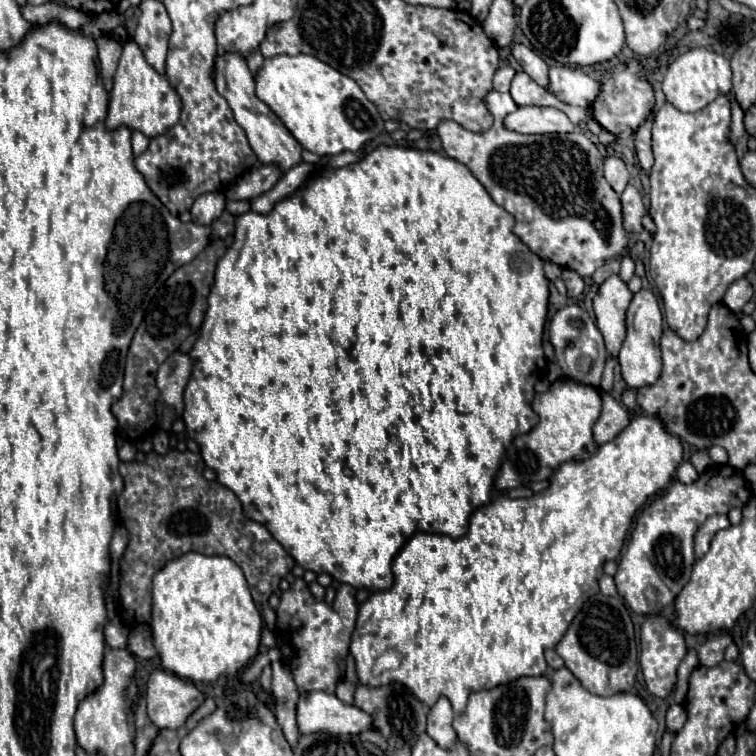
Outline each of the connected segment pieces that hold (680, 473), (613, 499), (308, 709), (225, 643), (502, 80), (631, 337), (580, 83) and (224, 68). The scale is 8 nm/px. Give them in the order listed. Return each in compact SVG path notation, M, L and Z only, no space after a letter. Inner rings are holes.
M681 462L679 468L677 468L677 478L683 482L683 484L689 484L697 478L697 470L693 468L691 462Z
M635 414L635 416L631 416L631 424L619 436L615 436L611 442L599 446L597 454L593 454L589 460L561 464L561 468L553 474L551 486L547 490L543 490L531 498L505 498L505 496L501 496L501 498L495 498L493 502L477 508L471 516L469 532L463 538L453 540L453 538L443 536L443 534L427 534L427 532L417 532L415 536L411 536L411 540L407 540L407 544L395 556L395 562L393 562L395 584L391 586L391 590L381 590L381 592L371 594L359 608L357 624L355 624L355 630L351 634L351 644L349 644L349 650L355 658L359 684L369 686L369 688L377 688L377 686L385 686L391 682L399 682L399 684L411 688L411 694L417 700L423 700L425 706L435 704L435 700L439 700L439 696L447 696L447 700L451 700L451 706L455 708L455 714L459 714L467 706L467 698L471 692L481 692L483 688L497 688L499 684L509 684L511 680L517 680L523 676L543 676L545 668L547 668L543 652L547 648L555 648L559 644L559 640L565 636L569 624L573 622L573 618L577 616L581 606L593 594L599 592L597 580L603 574L603 566L607 560L619 558L623 542L625 542L625 534L631 526L631 520L633 520L637 508L649 498L649 494L663 490L671 482L673 472L675 472L681 458L683 458L683 446L679 442L679 438L671 436L659 418ZM385 650L395 650L397 654L401 654L401 666L375 676L373 664Z
M309 692L297 702L297 728L301 734L359 734L371 730L371 716L363 710L343 704L337 696Z
M197 552L183 554L165 564L153 578L153 612L151 632L159 648L161 666L179 678L193 682L215 682L221 676L235 676L245 670L259 650L263 620L251 598L243 570L227 556L203 556Z
M501 66L493 76L493 90L509 92L509 84L513 76L515 76L515 70L511 66Z
M645 288L639 290L633 296L631 304L637 304L637 306L635 306L635 314L627 328L627 338L619 352L619 364L621 364L621 374L623 374L623 380L627 382L627 386L637 390L637 388L655 384L655 380L659 378L659 372L663 368L661 350L659 350L659 340L663 333L663 316L659 304L657 304L657 298L651 290L645 290Z
M557 66L549 68L549 82L553 94L571 106L581 106L589 108L599 94L599 80L587 76L579 68L567 68L567 66Z
M227 52L225 56L215 60L215 68L217 68L217 78L215 78L215 86L217 92L229 102L237 124L245 130L247 140L255 152L255 156L259 158L261 164L275 164L283 174L289 172L291 168L295 168L297 164L303 162L301 158L301 144L291 136L291 132L285 128L285 124L275 116L275 112L257 98L255 94L255 80L253 74L247 68L247 62L233 52Z

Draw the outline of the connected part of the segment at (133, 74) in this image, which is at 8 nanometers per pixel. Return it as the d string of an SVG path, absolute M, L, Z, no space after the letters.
M133 40L125 42L125 46L123 46L123 54L121 54L113 82L115 84L109 94L111 96L109 112L107 112L107 120L105 120L107 130L117 130L117 128L125 126L129 130L143 132L147 138L155 138L179 122L181 102L179 102L177 92L169 86L165 76L157 74L145 62L143 52L139 50L139 46Z

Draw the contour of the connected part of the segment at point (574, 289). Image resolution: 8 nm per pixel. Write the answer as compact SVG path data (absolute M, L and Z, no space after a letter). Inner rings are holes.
M563 270L563 282L565 282L567 294L569 294L571 298L581 296L581 292L583 292L583 278L581 278L577 272L567 272L567 270Z

